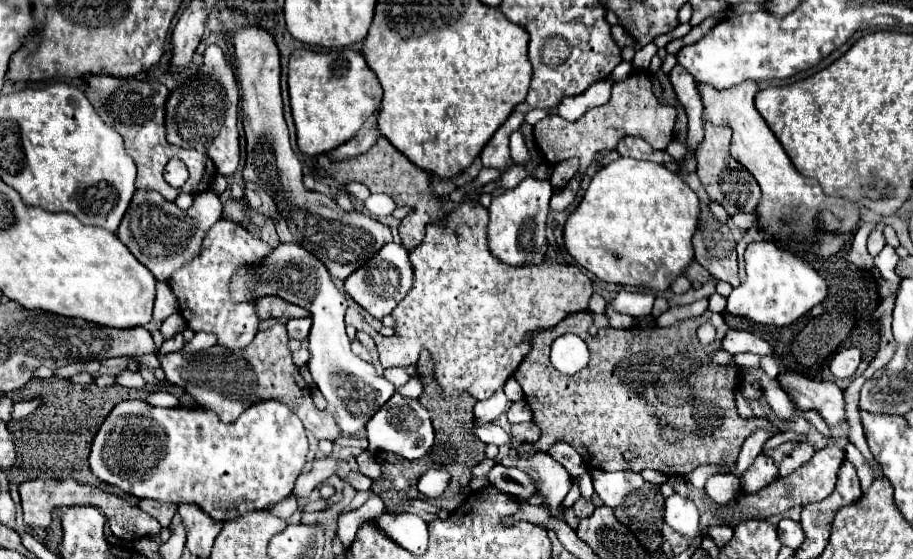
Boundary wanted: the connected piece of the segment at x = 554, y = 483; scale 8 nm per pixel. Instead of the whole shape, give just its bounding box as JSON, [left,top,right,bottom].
[501,451,573,509]

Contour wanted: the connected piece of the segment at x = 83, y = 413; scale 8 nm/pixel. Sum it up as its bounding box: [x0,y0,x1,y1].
[5,377,155,487]

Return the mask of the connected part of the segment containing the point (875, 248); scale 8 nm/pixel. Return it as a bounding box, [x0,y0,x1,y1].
[867,223,885,257]

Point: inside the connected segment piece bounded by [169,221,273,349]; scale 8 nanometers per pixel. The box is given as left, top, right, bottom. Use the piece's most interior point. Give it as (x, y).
(202, 286)

